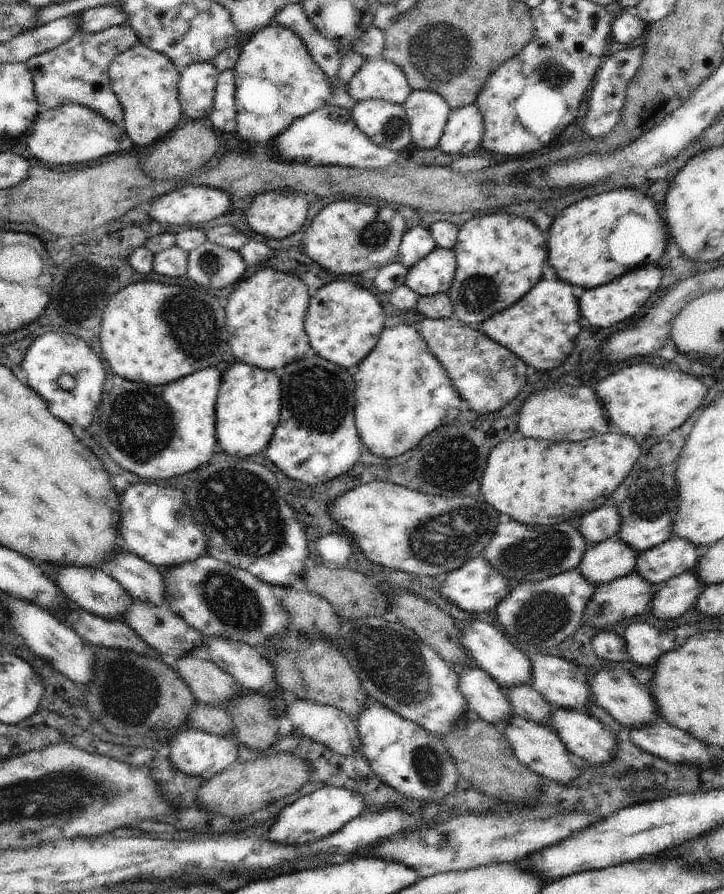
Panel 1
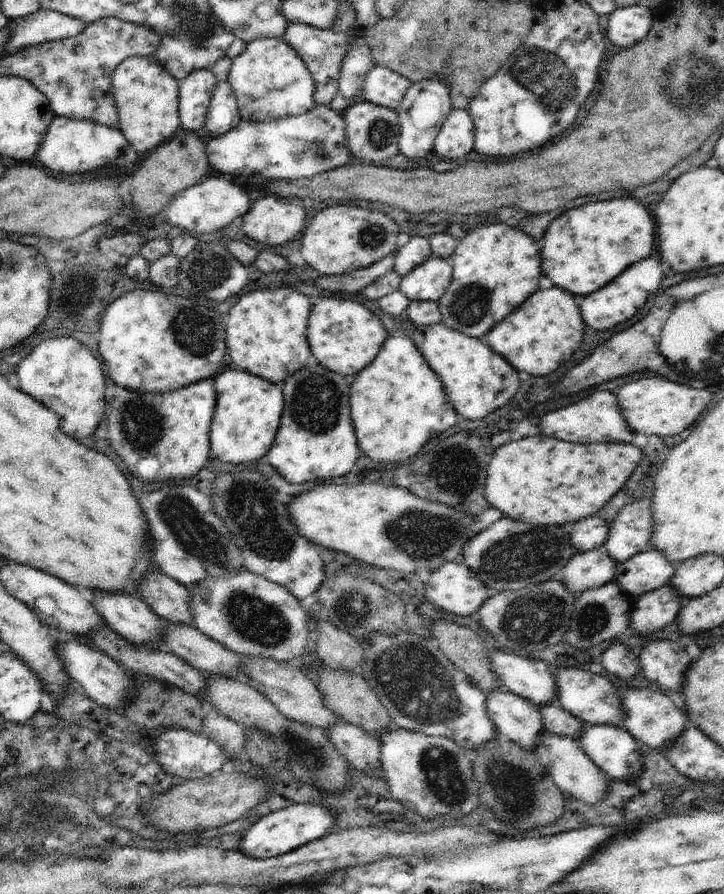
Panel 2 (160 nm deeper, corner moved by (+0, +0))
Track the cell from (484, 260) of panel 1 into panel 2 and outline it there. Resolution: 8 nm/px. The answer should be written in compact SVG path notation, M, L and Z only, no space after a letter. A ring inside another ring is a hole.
M505 222L479 226L471 234L457 244L451 256L453 275L442 298L437 302L441 314L441 322L448 328L466 336L484 340L484 337L508 314L512 314L524 304L538 289L542 276L540 250L534 245L535 240L524 232L509 227Z

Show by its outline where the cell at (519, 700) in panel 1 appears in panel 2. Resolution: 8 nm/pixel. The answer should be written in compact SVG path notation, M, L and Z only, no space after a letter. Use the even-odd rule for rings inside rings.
M550 703L545 707L538 707L543 718L545 730L548 734L570 737L579 741L589 724L572 716L560 704Z

